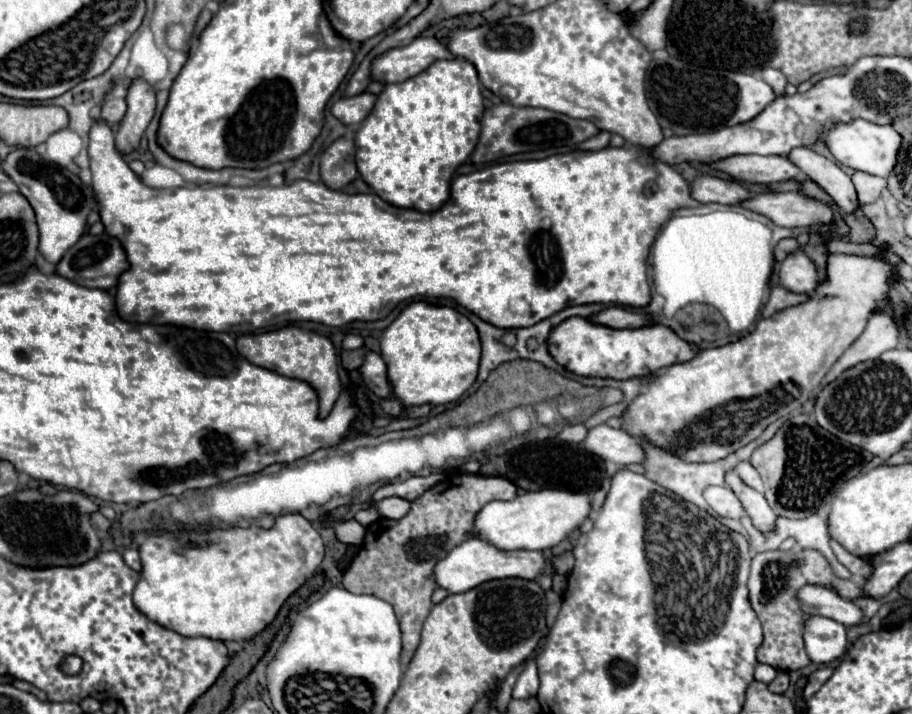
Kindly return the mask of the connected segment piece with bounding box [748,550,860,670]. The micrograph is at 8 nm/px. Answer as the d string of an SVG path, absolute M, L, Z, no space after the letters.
M766 550L752 558L748 598L752 610L758 614L758 620L764 628L764 642L758 648L758 662L770 664L780 670L800 670L810 664L802 636L804 636L804 624L812 614L804 612L798 602L798 590L806 584L832 588L842 598L850 600L860 596L856 584L852 580L838 578L830 562L816 550Z

